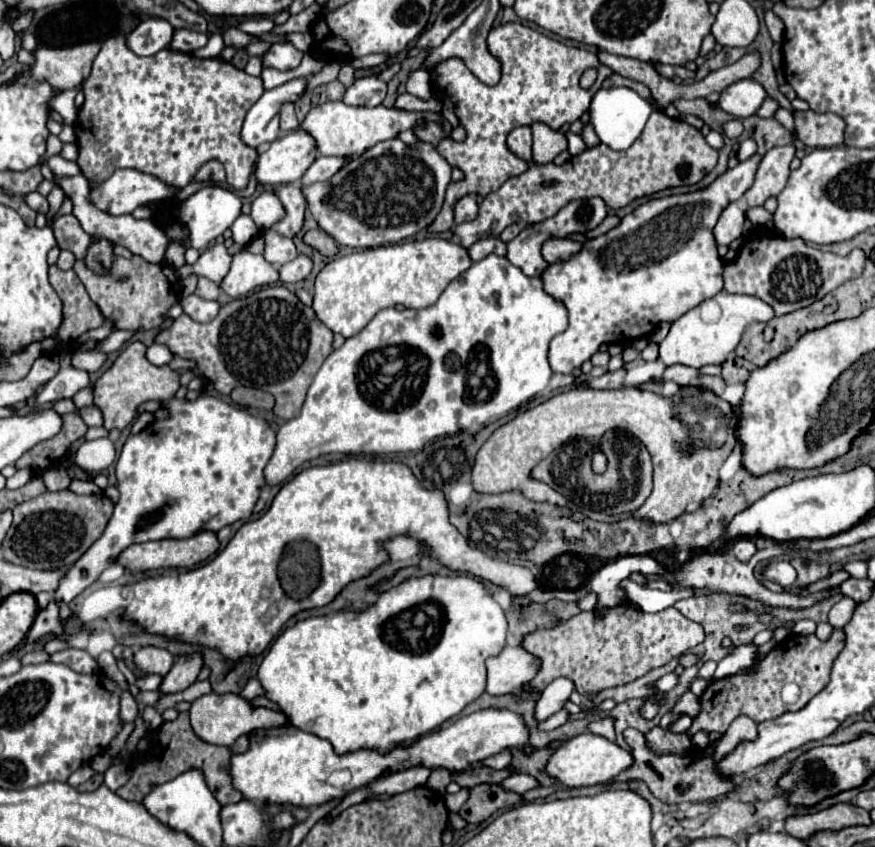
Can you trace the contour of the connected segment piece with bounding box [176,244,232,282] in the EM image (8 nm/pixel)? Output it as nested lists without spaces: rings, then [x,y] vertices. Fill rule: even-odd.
[[[216,244],[214,248],[204,250],[196,264],[192,264],[192,266],[184,264],[176,272],[178,272],[178,276],[198,274],[198,276],[206,276],[206,278],[212,278],[212,280],[220,282],[222,276],[226,276],[226,268],[230,268],[230,260],[232,260],[232,256],[226,252],[226,246]]]

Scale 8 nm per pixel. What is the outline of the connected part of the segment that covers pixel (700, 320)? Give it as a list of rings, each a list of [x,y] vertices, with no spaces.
[[[722,290],[714,298],[700,302],[696,308],[688,310],[684,316],[672,322],[668,336],[660,342],[660,360],[664,360],[666,366],[686,364],[694,368],[702,368],[706,364],[722,364],[728,354],[734,352],[734,348],[738,346],[744,326],[748,326],[748,322],[768,322],[772,318],[774,310],[760,298],[728,294]]]

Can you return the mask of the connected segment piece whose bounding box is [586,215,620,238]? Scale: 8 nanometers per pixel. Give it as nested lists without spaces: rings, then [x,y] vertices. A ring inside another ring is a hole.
[[[608,215],[604,221],[600,224],[600,226],[596,227],[596,230],[592,230],[592,232],[588,232],[586,236],[588,238],[596,238],[600,235],[603,235],[613,229],[615,226],[617,226],[620,223],[620,219],[616,215]]]

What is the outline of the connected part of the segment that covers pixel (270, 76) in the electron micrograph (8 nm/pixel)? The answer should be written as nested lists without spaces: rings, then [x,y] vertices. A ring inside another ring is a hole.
[[[264,68],[262,70],[262,80],[264,80],[266,90],[282,86],[284,82],[288,82],[292,78],[300,78],[300,76],[306,76],[306,72],[280,72],[280,70],[274,70],[274,68]]]

